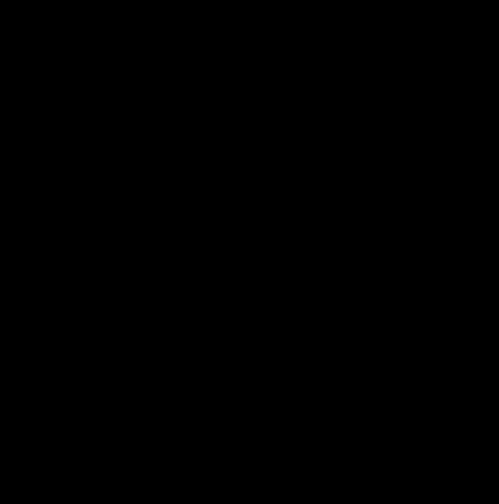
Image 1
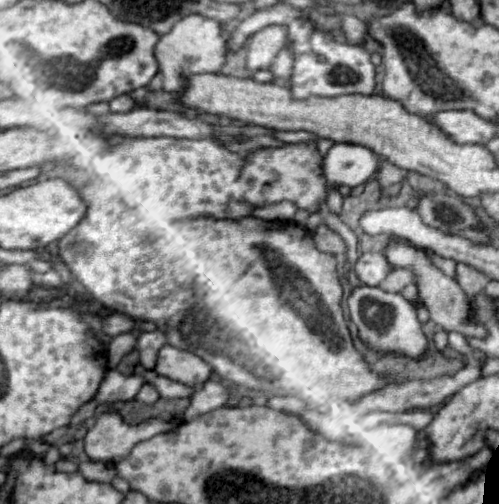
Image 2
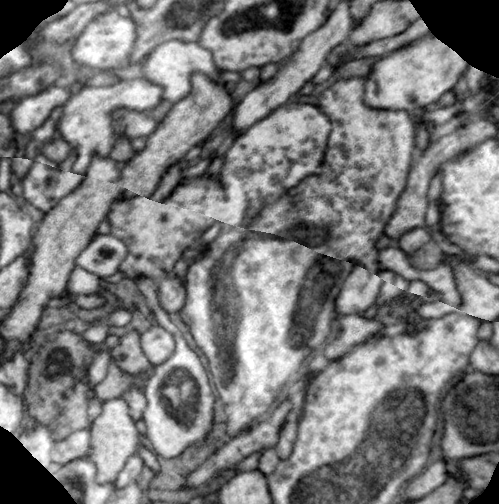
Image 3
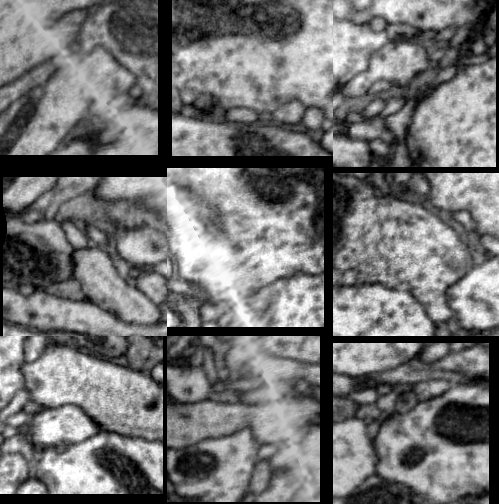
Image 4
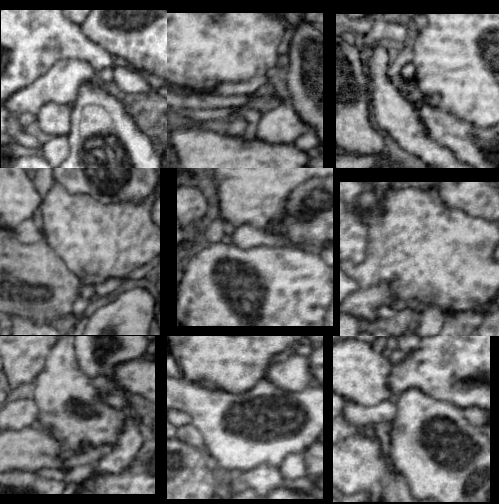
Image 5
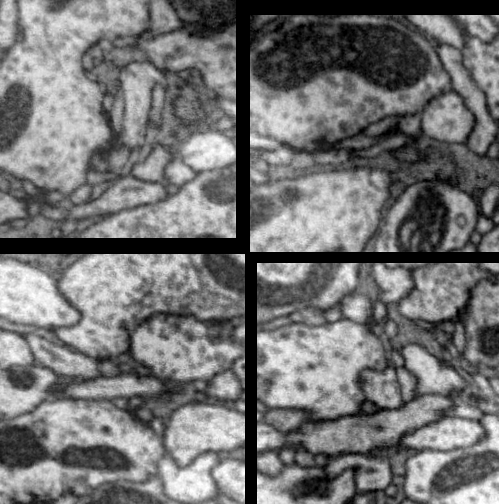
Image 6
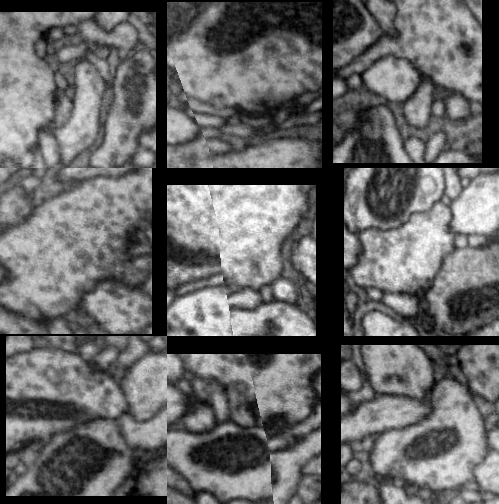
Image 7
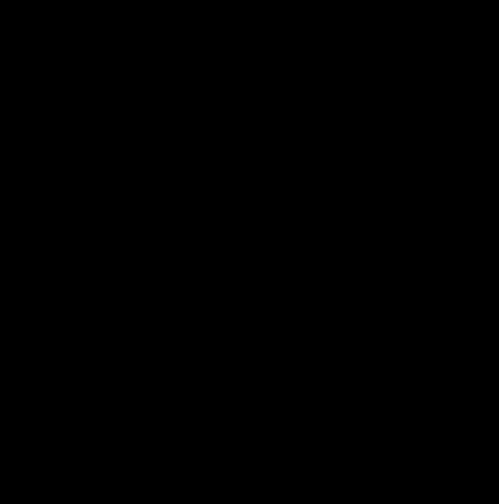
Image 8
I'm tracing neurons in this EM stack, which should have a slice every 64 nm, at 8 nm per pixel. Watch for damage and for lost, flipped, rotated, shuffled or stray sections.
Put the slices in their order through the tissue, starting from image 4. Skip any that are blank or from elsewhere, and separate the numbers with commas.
4, 2, 3, 6, 7, 5

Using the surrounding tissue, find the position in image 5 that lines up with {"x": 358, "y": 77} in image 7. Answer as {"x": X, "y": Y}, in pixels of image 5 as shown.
{"x": 106, "y": 76}

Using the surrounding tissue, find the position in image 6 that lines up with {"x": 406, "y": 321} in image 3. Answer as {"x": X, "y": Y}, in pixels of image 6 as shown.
{"x": 195, "y": 96}

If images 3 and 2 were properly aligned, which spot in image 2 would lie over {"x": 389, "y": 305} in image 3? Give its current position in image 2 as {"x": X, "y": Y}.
{"x": 174, "y": 400}

